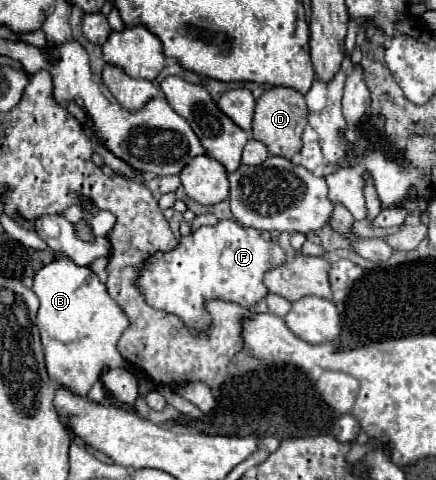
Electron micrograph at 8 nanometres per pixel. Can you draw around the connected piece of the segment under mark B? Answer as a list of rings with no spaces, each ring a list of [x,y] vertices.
[[[58,253],[48,265],[38,269],[32,291],[40,299],[36,325],[44,345],[46,369],[48,375],[60,385],[76,395],[86,395],[100,379],[104,367],[110,367],[110,363],[116,361],[119,361],[120,368],[127,367],[125,360],[116,351],[116,343],[124,329],[130,327],[130,321],[90,267],[74,265],[70,257]]]

